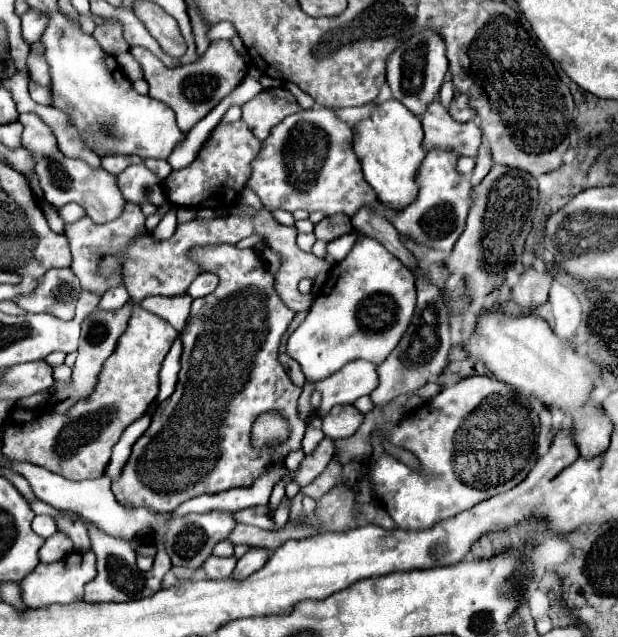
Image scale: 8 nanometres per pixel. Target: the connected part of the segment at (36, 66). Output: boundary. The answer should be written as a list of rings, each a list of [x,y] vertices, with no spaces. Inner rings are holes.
[[[30,52],[28,56],[28,68],[30,68],[30,76],[36,84],[40,86],[48,86],[50,84],[50,74],[48,74],[48,64],[44,60],[44,56]]]

